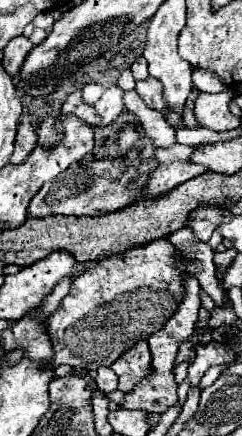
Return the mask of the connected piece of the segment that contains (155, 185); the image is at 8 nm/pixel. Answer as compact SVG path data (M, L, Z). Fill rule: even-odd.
M177 142L169 148L157 148L155 158L159 160L159 166L151 172L149 184L143 190L141 200L167 194L169 190L187 182L189 178L197 178L209 172L209 168L191 162L193 152L195 152L195 146L183 146Z

